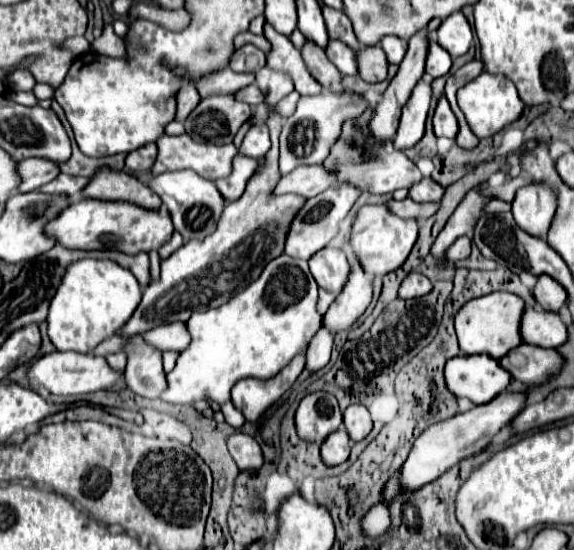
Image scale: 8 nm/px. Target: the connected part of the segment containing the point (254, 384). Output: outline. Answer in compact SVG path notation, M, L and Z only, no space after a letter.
M306 349L300 351L276 377L272 379L240 379L232 387L232 401L244 413L246 421L256 421L280 395L292 387L298 375L304 371L306 365Z

